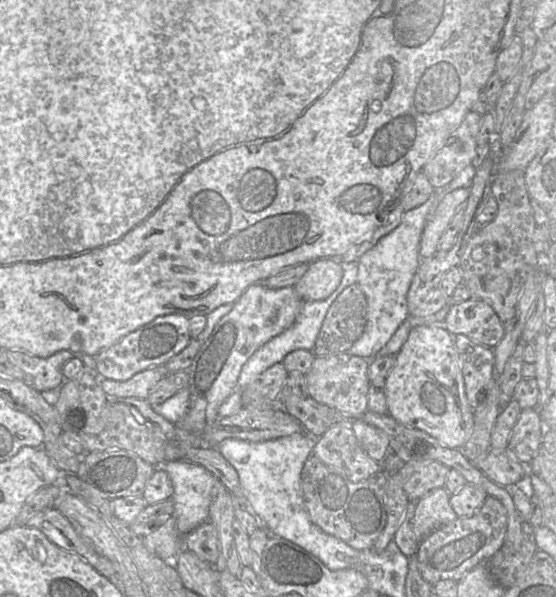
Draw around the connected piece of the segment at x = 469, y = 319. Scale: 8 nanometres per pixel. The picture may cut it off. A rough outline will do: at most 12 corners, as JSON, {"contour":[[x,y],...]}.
{"contour":[[480,299],[450,305],[442,325],[491,348],[505,334]]}

